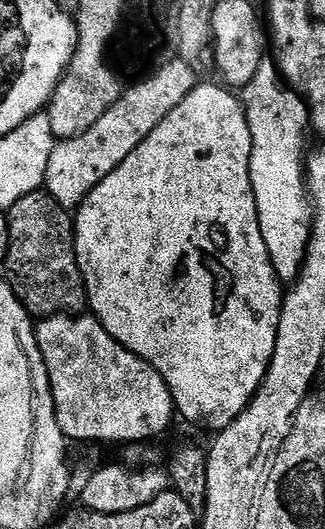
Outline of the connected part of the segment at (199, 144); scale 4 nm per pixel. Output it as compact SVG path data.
M201 83L89 195L83 200L73 217L75 226L75 254L83 282L87 288L87 303L90 312L98 318L101 327L117 339L133 355L145 359L165 379L172 397L175 398L175 408L180 418L184 417L191 425L200 425L203 429L218 431L229 427L245 411L245 407L253 399L255 392L267 374L269 363L273 359L273 347L277 343L277 326L281 319L281 307L285 296L284 286L281 284L275 268L271 262L269 251L265 247L265 239L261 239L261 227L257 219L257 203L251 186L251 136L249 123L243 110L242 100L230 88L222 84L207 85Z

